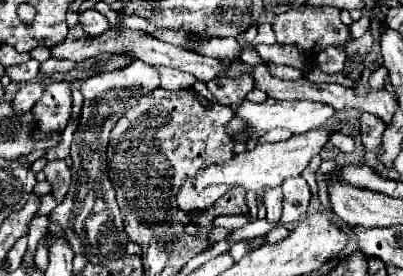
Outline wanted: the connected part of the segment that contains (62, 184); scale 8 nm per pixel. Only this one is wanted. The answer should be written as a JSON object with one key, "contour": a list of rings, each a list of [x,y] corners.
{"contour":[[[52,160],[52,162],[48,162],[44,166],[44,174],[46,174],[46,180],[52,186],[50,194],[62,204],[66,194],[68,194],[68,190],[70,190],[70,184],[72,184],[70,166],[64,160]]]}

